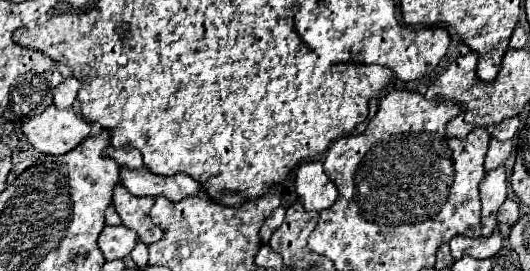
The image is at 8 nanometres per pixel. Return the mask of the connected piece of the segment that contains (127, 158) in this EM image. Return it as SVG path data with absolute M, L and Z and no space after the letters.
M108 147L104 151L108 157L112 157L114 161L118 161L122 167L126 169L132 169L132 171L138 171L138 169L144 169L144 163L142 163L142 157L140 153L134 149L134 147L124 147L124 149L116 149L116 147Z

